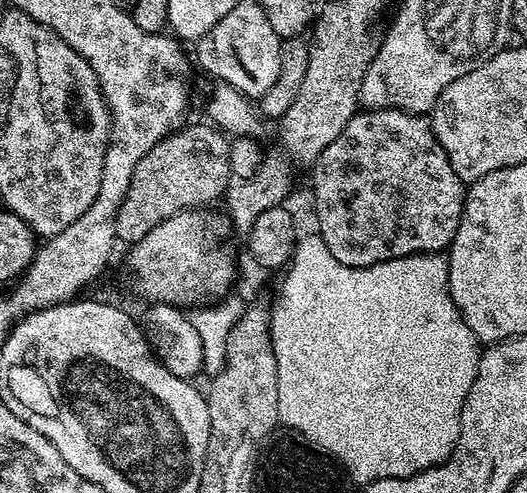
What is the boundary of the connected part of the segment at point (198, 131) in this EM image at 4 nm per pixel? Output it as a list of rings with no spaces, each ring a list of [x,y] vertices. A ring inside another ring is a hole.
[[[184,125],[182,128],[172,130],[170,134],[164,136],[164,140],[169,140],[171,146],[171,162],[169,168],[161,168],[163,182],[169,180],[171,186],[163,186],[163,190],[145,190],[141,196],[133,200],[135,192],[129,192],[131,196],[125,196],[121,204],[121,212],[117,212],[117,239],[120,243],[133,244],[141,240],[157,224],[169,220],[169,216],[177,216],[186,210],[198,210],[210,207],[211,202],[215,202],[224,197],[227,187],[232,185],[233,179],[229,168],[229,148],[231,147],[228,135],[214,125],[190,126]],[[191,178],[191,196],[189,198],[177,198],[181,194],[181,184],[183,180]],[[181,182],[181,184],[179,184]],[[179,184],[179,186],[177,186]]]

